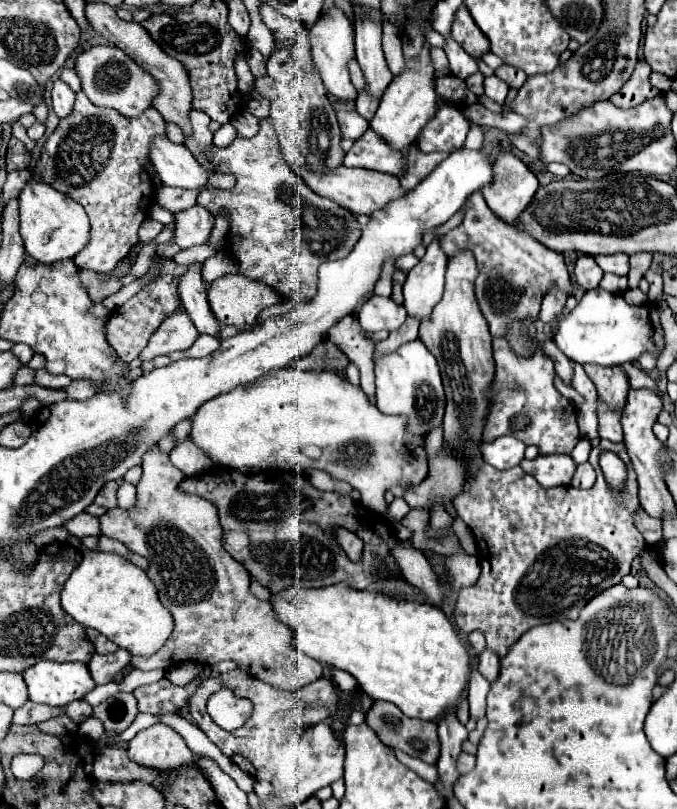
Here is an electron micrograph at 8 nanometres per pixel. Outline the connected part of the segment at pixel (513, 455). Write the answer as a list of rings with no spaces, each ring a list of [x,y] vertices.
[[[500,436],[494,442],[482,444],[482,456],[498,470],[518,466],[524,458],[526,444],[514,436]]]

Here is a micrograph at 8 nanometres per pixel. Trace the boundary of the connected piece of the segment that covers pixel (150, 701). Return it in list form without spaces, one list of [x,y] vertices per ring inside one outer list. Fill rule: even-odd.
[[[206,666],[190,684],[186,686],[176,686],[172,684],[168,678],[158,680],[156,684],[148,684],[148,686],[140,686],[134,690],[134,696],[138,700],[138,712],[146,712],[146,714],[180,714],[180,710],[188,704],[190,696],[198,690],[198,686],[210,678],[212,670],[210,666]]]

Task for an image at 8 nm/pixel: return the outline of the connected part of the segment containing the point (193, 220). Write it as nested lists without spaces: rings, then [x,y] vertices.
[[[192,206],[188,210],[182,210],[174,214],[176,218],[176,232],[174,232],[174,242],[180,248],[190,248],[194,244],[206,244],[214,226],[214,216],[202,208],[202,206]]]

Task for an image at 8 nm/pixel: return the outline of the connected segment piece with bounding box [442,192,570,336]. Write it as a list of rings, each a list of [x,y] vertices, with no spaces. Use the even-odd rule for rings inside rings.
[[[480,192],[470,196],[468,210],[464,222],[448,232],[448,242],[442,242],[442,250],[448,258],[462,250],[470,250],[478,264],[476,278],[476,300],[478,306],[488,320],[492,336],[506,336],[512,322],[522,320],[538,320],[542,298],[546,296],[552,284],[570,292],[570,276],[564,264],[564,256],[530,240],[530,236],[522,236],[522,232],[514,232],[514,228],[506,222],[500,222],[492,210],[484,204]]]

